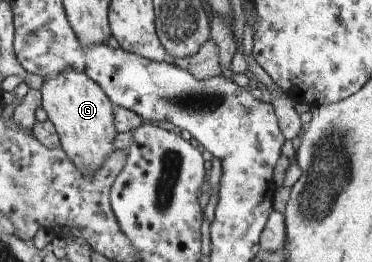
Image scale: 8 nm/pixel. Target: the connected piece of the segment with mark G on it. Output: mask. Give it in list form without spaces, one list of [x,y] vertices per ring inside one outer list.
[[[65,68],[57,76],[49,76],[40,92],[43,110],[59,134],[60,147],[73,164],[91,178],[101,164],[116,152],[113,146],[117,137],[116,126],[113,126],[113,104],[95,80],[73,68]]]

